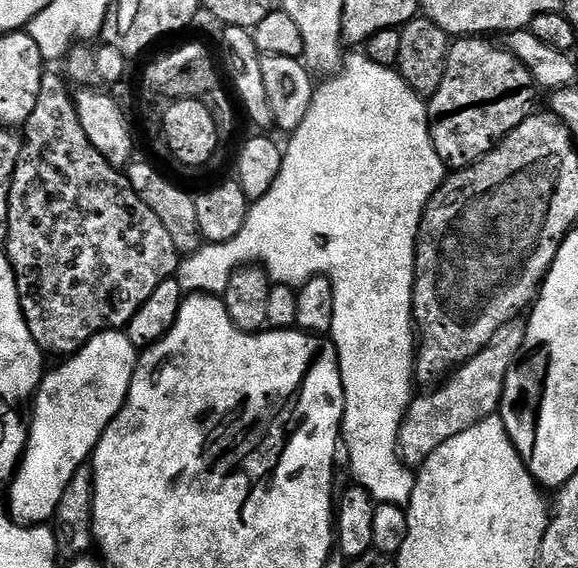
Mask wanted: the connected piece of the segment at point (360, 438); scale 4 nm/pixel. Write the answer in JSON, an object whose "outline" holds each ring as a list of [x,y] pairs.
{"outline":[[[350,52],[345,55],[344,68],[337,74],[327,77],[326,82],[314,91],[314,99],[308,108],[308,116],[289,135],[290,143],[285,143],[282,155],[282,167],[280,176],[276,176],[276,184],[268,188],[263,198],[257,199],[251,205],[244,228],[232,236],[227,242],[211,242],[203,244],[195,254],[185,255],[179,261],[176,275],[180,288],[186,294],[213,294],[225,295],[226,289],[234,271],[239,266],[247,264],[260,264],[262,269],[270,275],[271,279],[280,286],[297,287],[298,262],[322,262],[321,273],[329,278],[334,289],[334,315],[332,316],[332,328],[329,337],[334,343],[338,353],[338,367],[342,373],[344,384],[344,416],[342,417],[342,437],[344,450],[350,453],[350,474],[357,485],[364,487],[374,497],[375,503],[392,504],[403,508],[409,507],[414,491],[415,471],[402,461],[402,455],[398,448],[398,437],[402,432],[402,424],[406,414],[410,411],[410,404],[415,397],[416,389],[416,327],[414,325],[414,258],[418,254],[418,229],[422,223],[422,217],[426,206],[432,200],[434,193],[440,189],[448,177],[448,167],[440,160],[436,148],[432,144],[430,135],[430,116],[427,103],[423,95],[417,94],[398,73],[397,69],[378,64],[365,52]]]}

